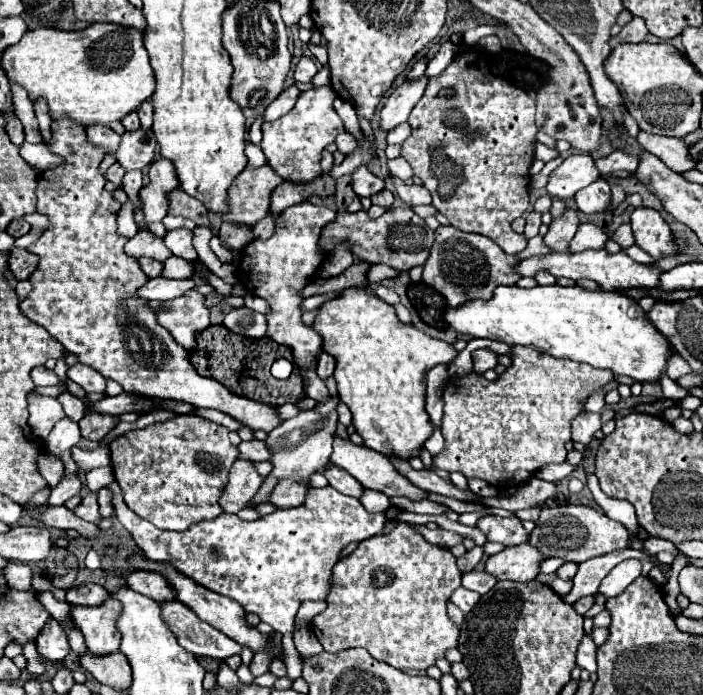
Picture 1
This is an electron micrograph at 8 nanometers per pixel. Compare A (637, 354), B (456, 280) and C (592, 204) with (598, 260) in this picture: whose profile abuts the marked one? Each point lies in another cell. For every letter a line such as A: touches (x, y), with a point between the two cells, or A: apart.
A: touches (609, 291)
B: touches (518, 270)
C: apart

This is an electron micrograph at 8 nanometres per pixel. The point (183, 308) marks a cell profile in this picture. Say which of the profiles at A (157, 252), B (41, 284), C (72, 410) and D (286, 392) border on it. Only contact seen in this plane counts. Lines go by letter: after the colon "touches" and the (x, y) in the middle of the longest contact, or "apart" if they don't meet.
A: apart
B: touches (170, 333)
C: apart
D: touches (195, 337)

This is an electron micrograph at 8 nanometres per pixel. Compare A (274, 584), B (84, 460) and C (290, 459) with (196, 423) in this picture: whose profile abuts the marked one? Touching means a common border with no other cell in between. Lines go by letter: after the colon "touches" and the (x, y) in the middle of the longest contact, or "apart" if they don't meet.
A: touches (152, 522)
B: touches (110, 455)
C: apart

